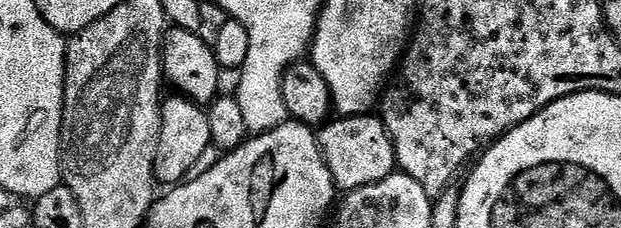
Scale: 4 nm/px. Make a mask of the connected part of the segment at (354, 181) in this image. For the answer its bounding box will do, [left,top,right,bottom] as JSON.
[316,115,396,190]

